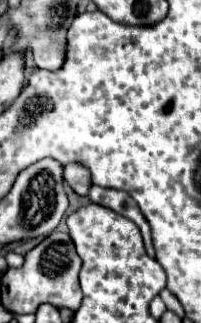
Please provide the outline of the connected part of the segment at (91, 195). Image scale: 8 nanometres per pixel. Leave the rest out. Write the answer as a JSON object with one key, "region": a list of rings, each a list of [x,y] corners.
{"region":[[[92,187],[88,191],[88,199],[96,205],[108,207],[108,209],[116,211],[118,215],[133,221],[140,229],[147,254],[150,257],[155,257],[151,228],[137,203],[131,197],[124,195],[124,191],[110,191],[110,189],[104,189],[104,187]]]}

